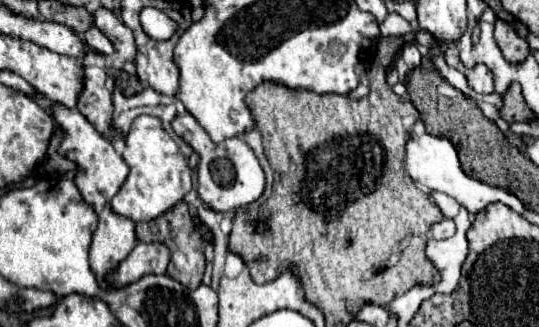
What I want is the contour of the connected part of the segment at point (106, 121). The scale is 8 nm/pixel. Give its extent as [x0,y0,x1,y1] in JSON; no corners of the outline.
[78,66,122,142]

